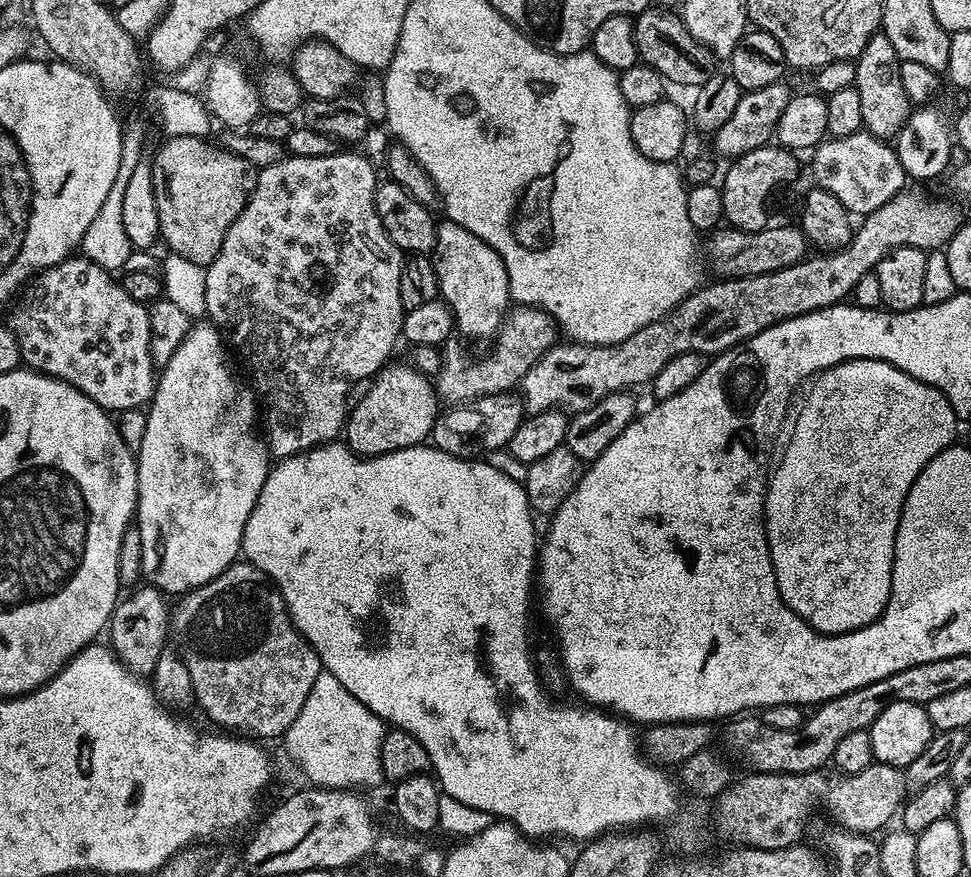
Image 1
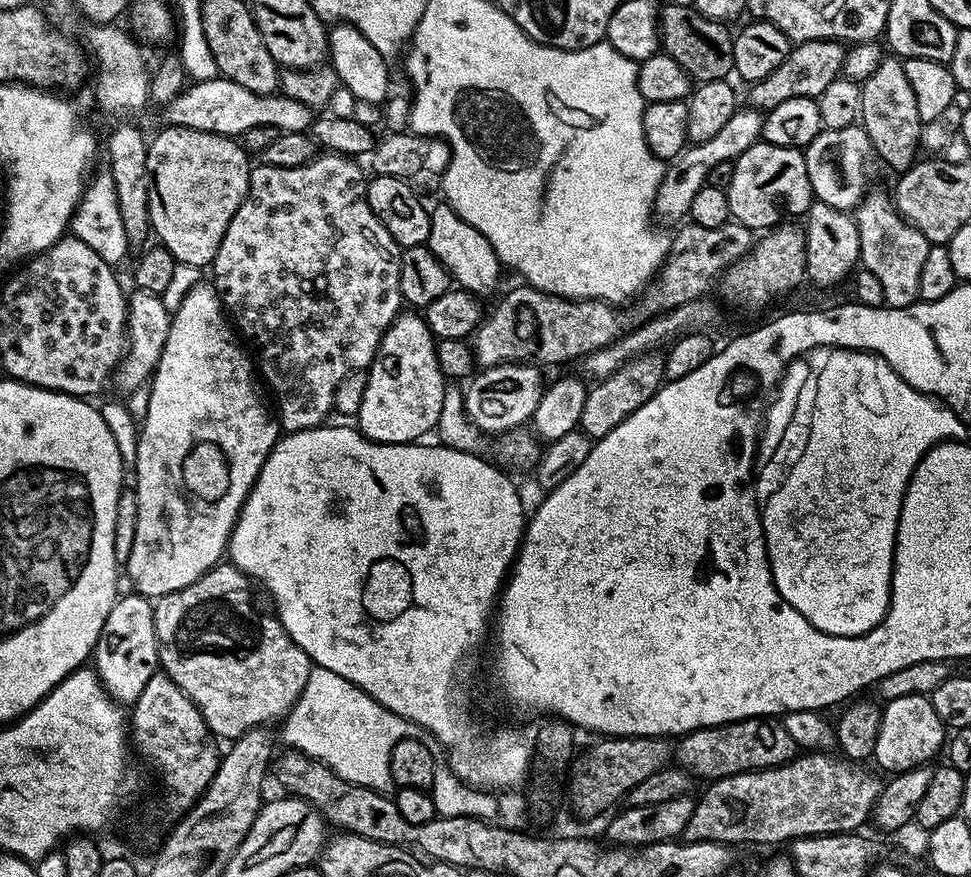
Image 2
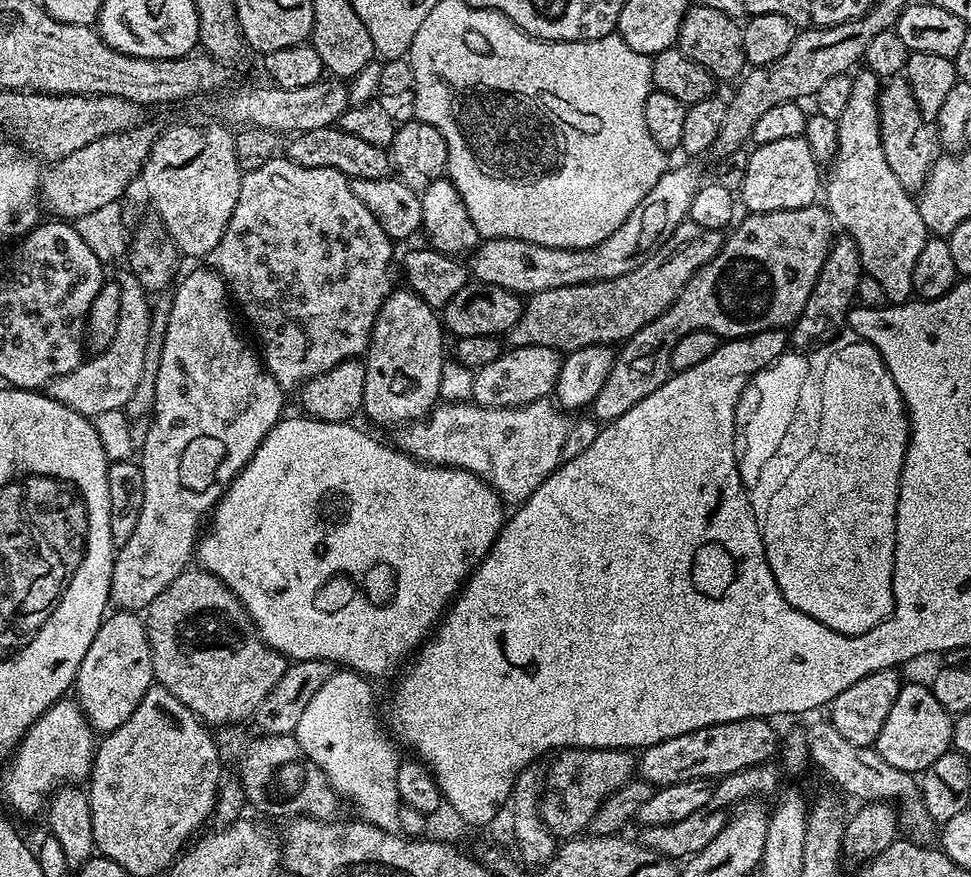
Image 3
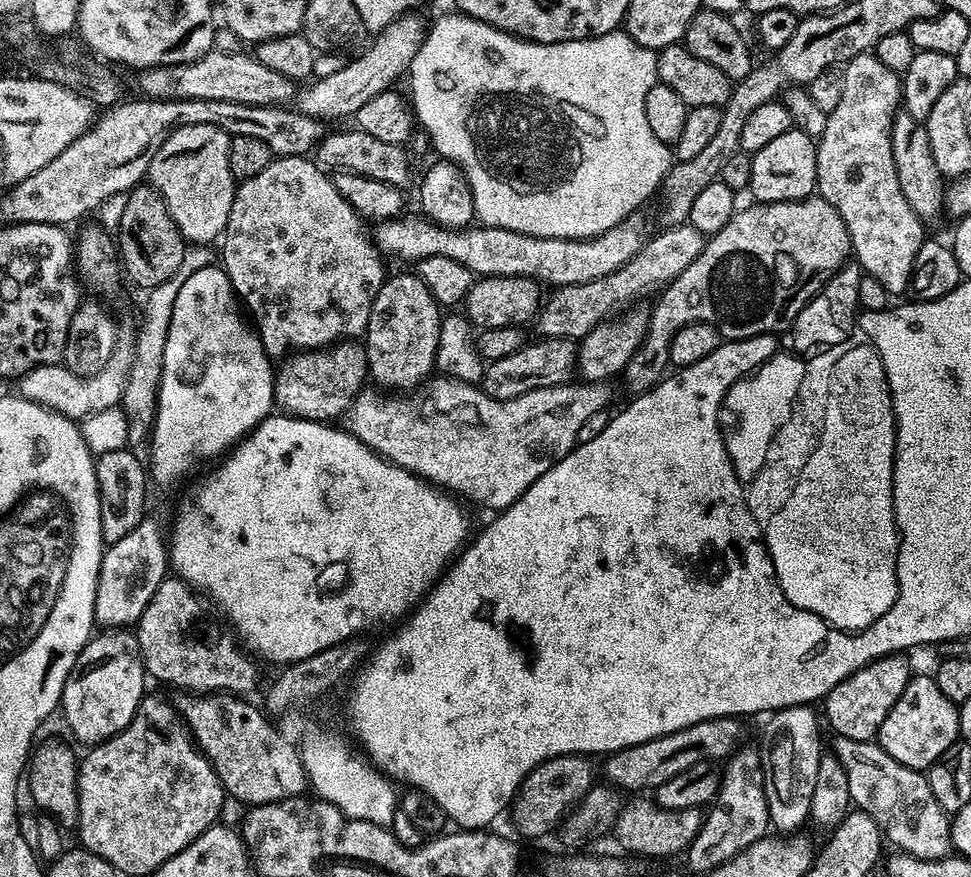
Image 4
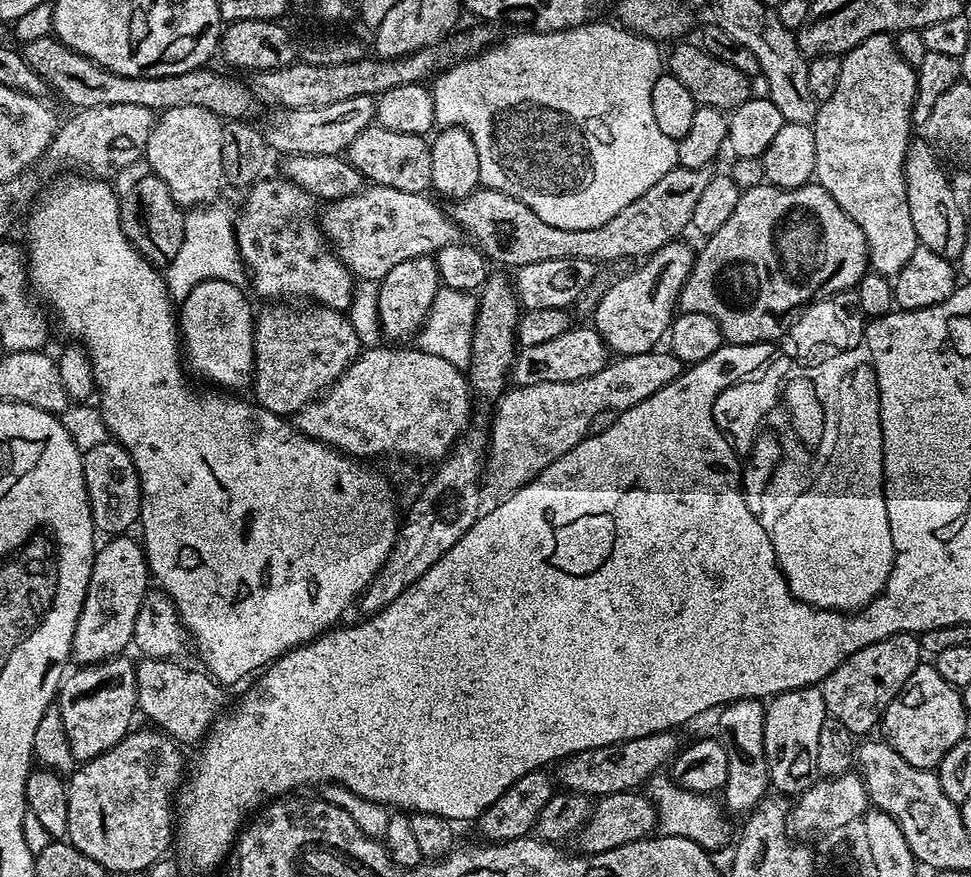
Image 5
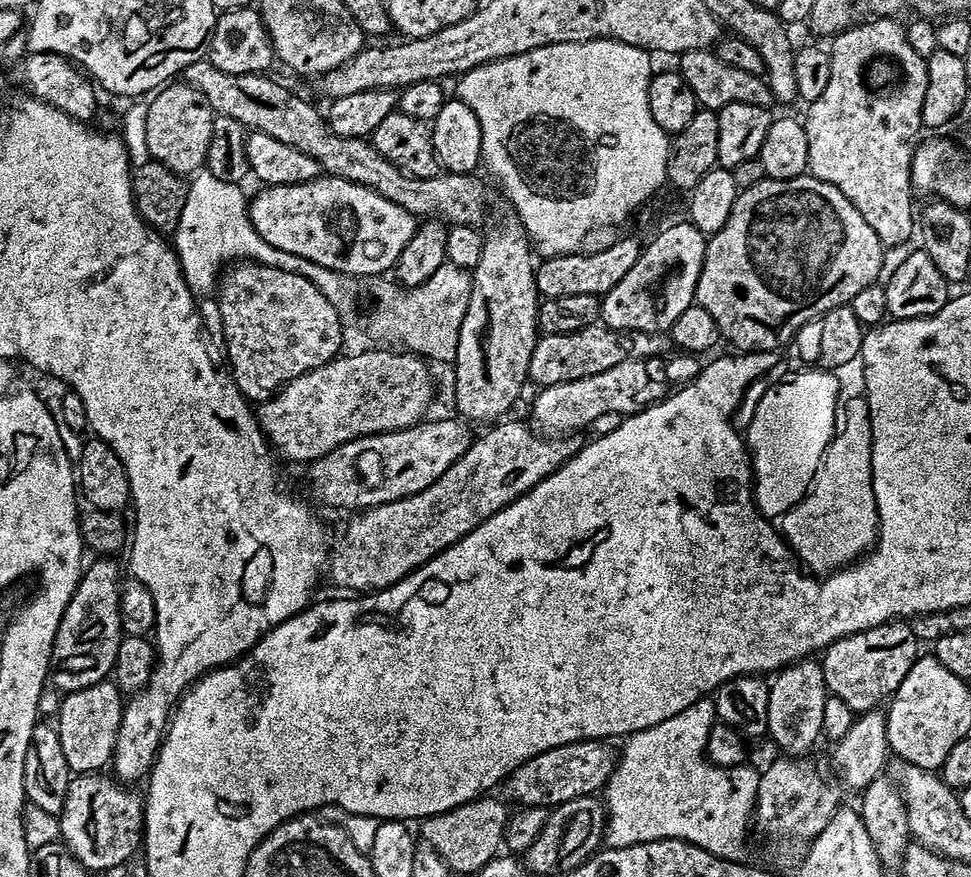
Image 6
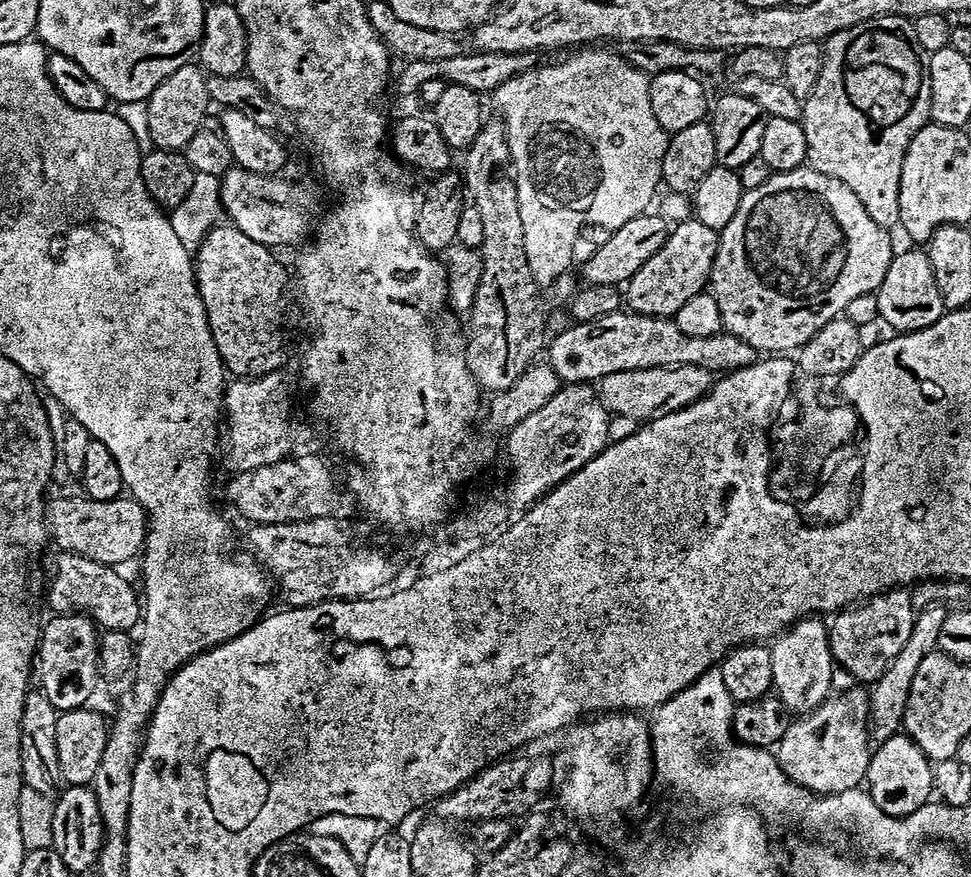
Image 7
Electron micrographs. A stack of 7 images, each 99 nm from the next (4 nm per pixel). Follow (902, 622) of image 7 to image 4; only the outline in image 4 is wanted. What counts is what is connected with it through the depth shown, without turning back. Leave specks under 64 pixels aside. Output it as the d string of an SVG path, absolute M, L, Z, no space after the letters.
M904 654L878 658L862 670L850 674L850 678L838 682L838 686L834 686L834 690L828 692L822 701L825 716L823 719L826 724L828 719L828 724L836 731L834 733L837 737L870 741L879 737L886 714L890 714L894 702L902 698L902 690L906 690L913 678L914 669L908 658Z

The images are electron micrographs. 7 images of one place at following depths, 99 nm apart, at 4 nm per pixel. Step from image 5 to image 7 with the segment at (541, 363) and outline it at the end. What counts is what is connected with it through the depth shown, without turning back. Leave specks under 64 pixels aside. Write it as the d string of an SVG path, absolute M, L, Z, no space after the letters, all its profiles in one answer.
M619 310L614 313L602 314L592 321L582 321L580 323L569 323L569 328L564 328L556 337L549 339L546 344L546 362L554 370L557 380L564 384L586 384L589 382L599 382L602 377L610 374L618 374L622 370L646 370L647 368L677 368L678 366L702 366L707 372L713 374L723 374L733 372L739 368L750 366L758 359L758 353L754 346L750 346L750 342L742 342L742 338L738 338L734 334L721 330L718 334L710 334L706 338L694 338L690 334L682 334L682 330L678 330L675 319L666 316L647 316L646 314L638 314L631 310Z

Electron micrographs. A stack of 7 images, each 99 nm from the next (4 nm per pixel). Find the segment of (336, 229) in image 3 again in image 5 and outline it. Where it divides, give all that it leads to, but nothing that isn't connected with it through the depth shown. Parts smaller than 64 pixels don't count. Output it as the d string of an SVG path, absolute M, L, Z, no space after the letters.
M261 178L247 189L248 197L235 217L235 232L237 249L247 271L247 279L252 282L252 288L261 296L264 302L280 302L276 300L312 300L313 305L333 310L348 310L352 307L354 277L348 267L341 262L332 251L329 243L320 231L314 217L318 208L314 197L306 190L294 186L294 182L277 178L268 180Z

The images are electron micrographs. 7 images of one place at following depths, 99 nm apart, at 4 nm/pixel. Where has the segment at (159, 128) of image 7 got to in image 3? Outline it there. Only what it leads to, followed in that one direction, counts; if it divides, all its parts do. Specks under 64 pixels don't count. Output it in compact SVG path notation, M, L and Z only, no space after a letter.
M180 124L161 131L146 158L142 173L145 194L185 257L211 257L222 242L222 234L238 202L242 175L238 158L234 158L235 141L231 131L228 133L216 124L205 128Z

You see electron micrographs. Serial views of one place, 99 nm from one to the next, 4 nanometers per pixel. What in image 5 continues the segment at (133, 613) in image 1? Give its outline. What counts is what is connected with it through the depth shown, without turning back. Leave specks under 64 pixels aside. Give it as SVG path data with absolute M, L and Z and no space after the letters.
M121 654L119 656L113 656L106 660L101 660L99 664L86 664L77 667L75 669L77 672L69 671L67 675L65 675L58 689L58 705L61 710L61 716L63 725L66 730L66 736L69 738L70 751L76 762L83 762L86 760L93 760L94 758L98 758L98 754L102 754L106 750L110 750L111 748L113 748L113 746L117 742L119 742L122 737L128 735L130 729L133 727L132 715L135 717L138 712L136 706L136 665L131 659L128 661L126 657L127 655Z

